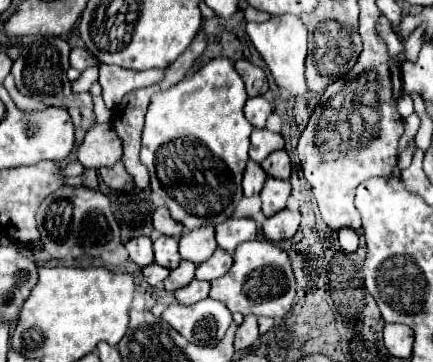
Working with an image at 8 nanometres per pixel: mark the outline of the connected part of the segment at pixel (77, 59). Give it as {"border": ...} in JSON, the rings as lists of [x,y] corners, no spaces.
{"border":[[[75,47],[75,49],[71,49],[71,57],[69,57],[69,63],[71,63],[71,67],[75,67],[75,69],[79,69],[79,71],[83,71],[83,69],[87,69],[89,65],[97,65],[97,61],[85,51],[85,49],[81,49],[81,47]]]}

